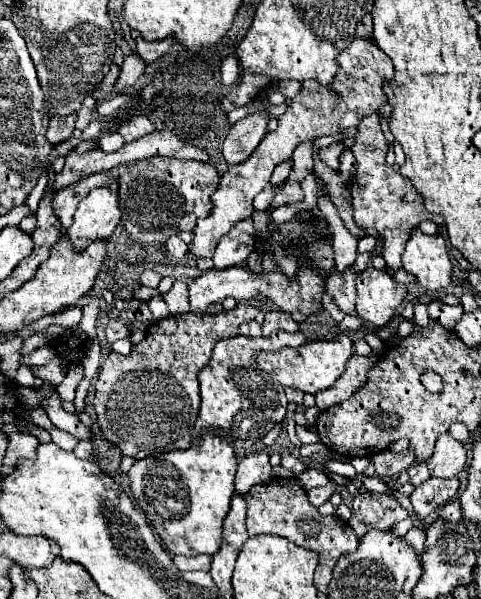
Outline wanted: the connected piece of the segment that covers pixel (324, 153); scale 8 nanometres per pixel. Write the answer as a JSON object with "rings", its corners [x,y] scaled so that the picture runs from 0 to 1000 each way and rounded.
{"rings":[[[694,239],[694,242],[686,242],[686,245],[661,249],[661,262],[665,262],[665,269],[674,269],[682,279],[703,282],[703,275],[707,275],[703,262],[707,262],[707,255],[711,255],[715,249],[719,249],[715,239]]]}

